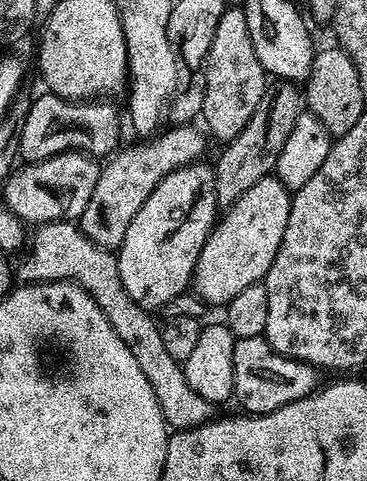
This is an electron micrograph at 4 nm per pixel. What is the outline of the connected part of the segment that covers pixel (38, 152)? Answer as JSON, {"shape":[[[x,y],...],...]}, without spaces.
{"shape":[[[42,92],[30,101],[27,116],[19,123],[17,148],[26,163],[42,162],[60,154],[87,154],[98,160],[110,157],[122,145],[123,114],[109,100],[70,102],[58,94]]]}

